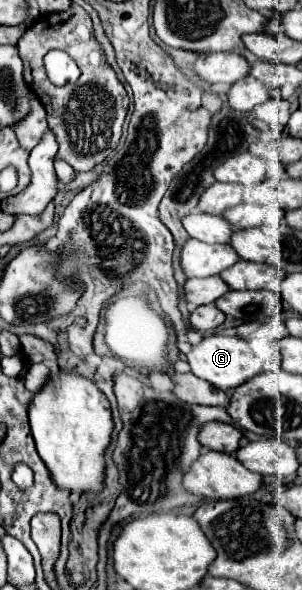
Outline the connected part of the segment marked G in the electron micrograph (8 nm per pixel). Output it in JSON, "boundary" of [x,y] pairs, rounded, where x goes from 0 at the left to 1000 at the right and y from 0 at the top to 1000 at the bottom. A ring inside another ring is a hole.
{"boundary":[[[732,566],[679,569],[666,583],[632,590],[632,597],[619,600],[619,614],[646,637],[685,644],[699,654],[725,661],[765,661],[864,631],[864,617],[844,610],[818,580],[785,569],[732,569]]]}

